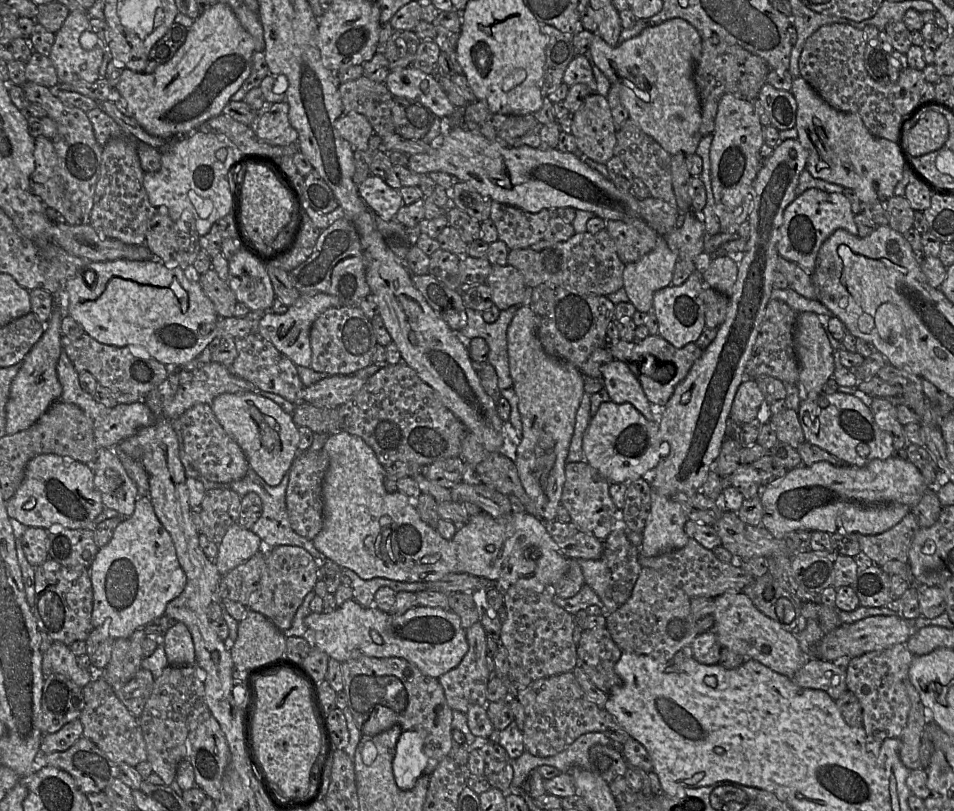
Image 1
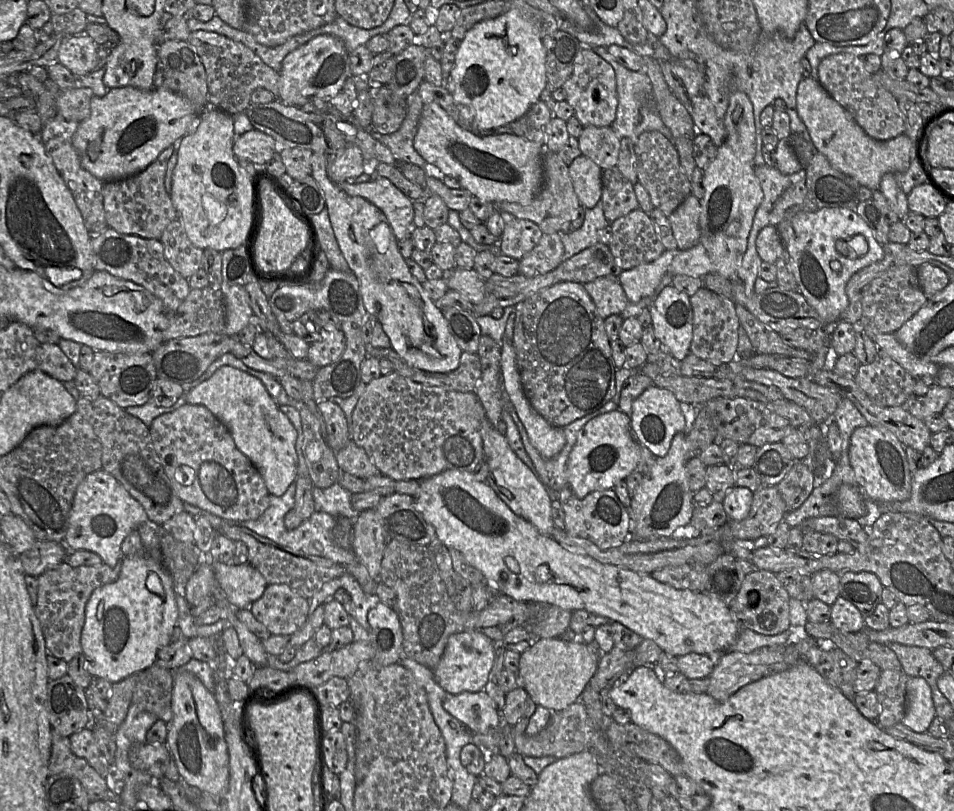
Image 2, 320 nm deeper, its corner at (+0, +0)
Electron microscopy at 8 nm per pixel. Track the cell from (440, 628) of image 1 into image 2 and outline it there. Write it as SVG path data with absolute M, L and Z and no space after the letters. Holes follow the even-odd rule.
M477 631L460 632L451 635L446 643L433 675L439 686L447 693L456 695L464 691L484 691L493 666L493 640Z

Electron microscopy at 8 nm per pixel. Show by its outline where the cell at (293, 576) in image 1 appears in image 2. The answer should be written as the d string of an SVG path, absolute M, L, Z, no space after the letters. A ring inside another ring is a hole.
M270 584L249 609L273 636L292 635L308 618L310 600L285 584Z

